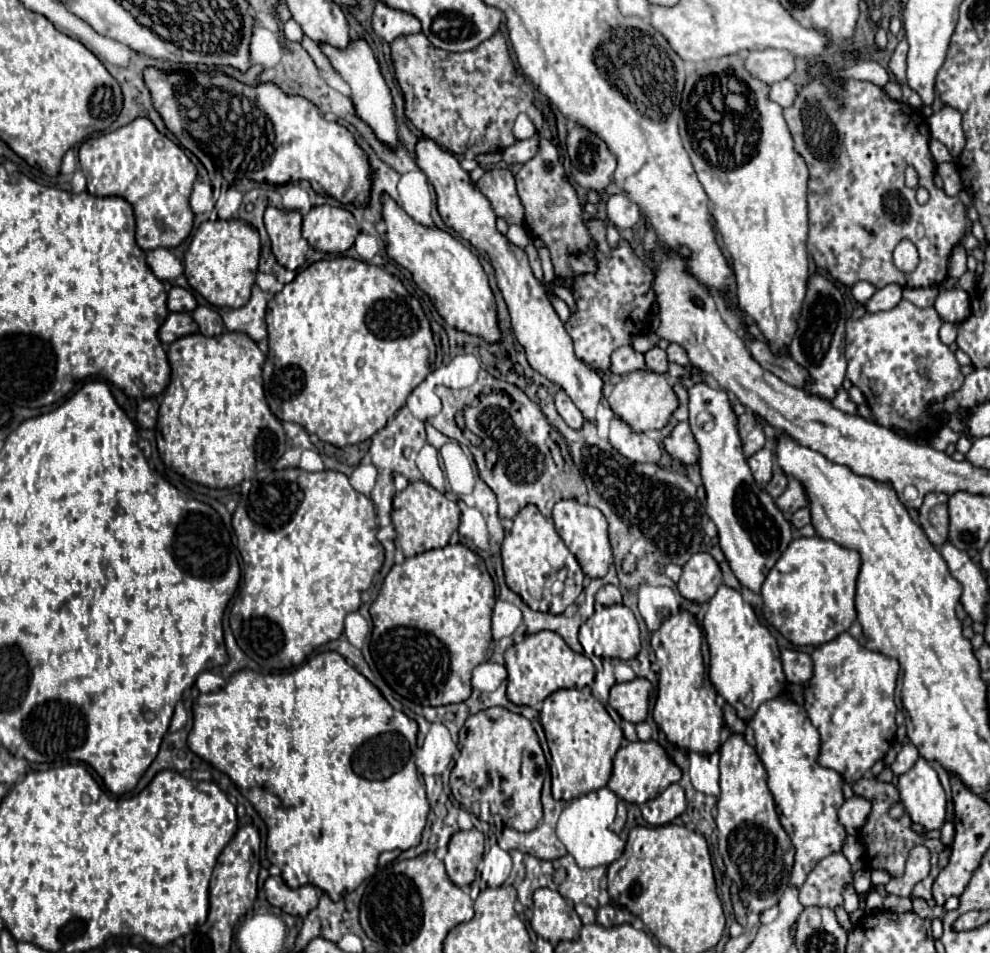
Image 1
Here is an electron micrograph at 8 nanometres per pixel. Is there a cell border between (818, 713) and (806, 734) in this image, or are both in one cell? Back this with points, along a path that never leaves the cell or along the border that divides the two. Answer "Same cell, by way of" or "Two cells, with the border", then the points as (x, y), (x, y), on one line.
Two cells, with the border (804, 706), (807, 717), (817, 728), (820, 735), (820, 751), (817, 759), (819, 765), (833, 769), (833, 771), (840, 773), (842, 778)

